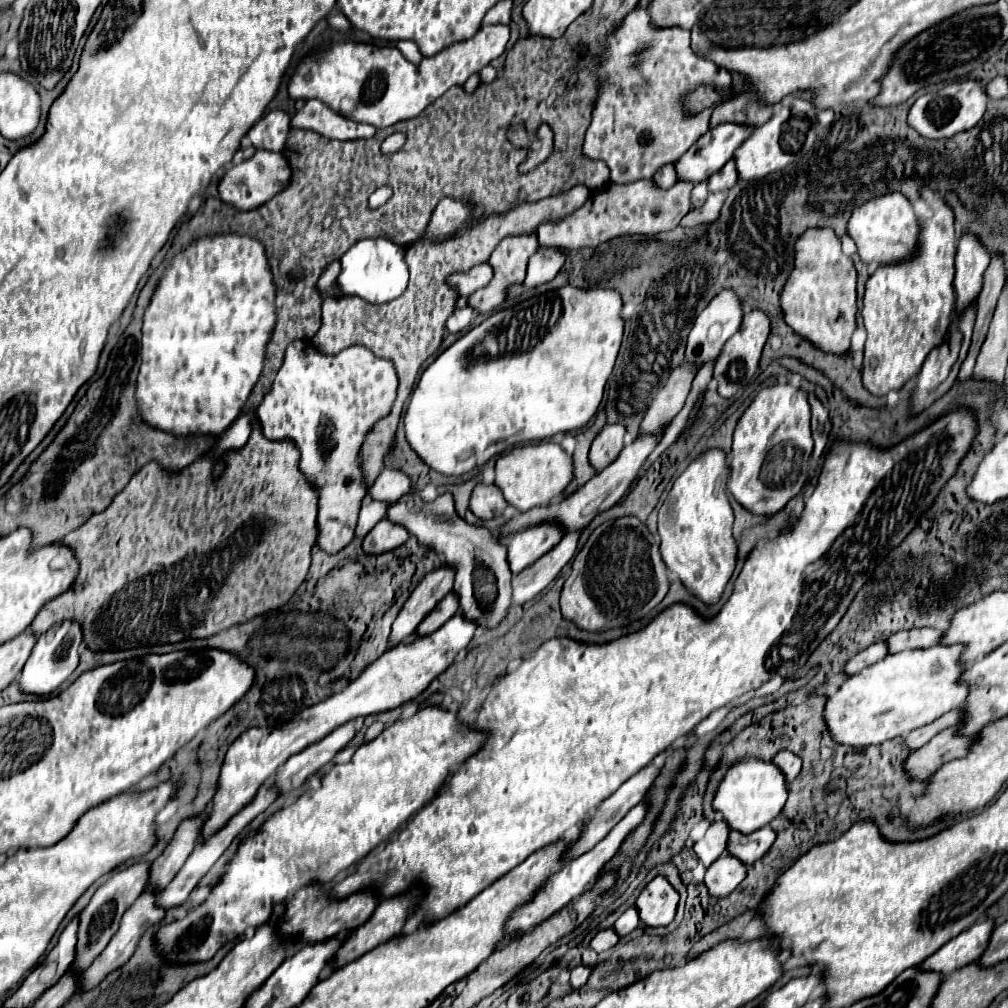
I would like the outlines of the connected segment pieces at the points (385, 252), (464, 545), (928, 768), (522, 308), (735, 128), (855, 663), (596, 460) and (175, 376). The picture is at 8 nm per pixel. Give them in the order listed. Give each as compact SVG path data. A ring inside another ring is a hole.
M364 239L356 243L342 257L342 271L338 285L344 293L358 295L370 303L386 303L400 297L408 285L408 263L404 261L404 247L392 243L390 239Z
M408 493L388 505L386 517L398 525L404 525L422 545L430 545L436 553L442 553L446 563L456 569L454 593L458 595L460 613L468 621L476 621L478 627L496 629L508 615L512 587L512 573L506 561L506 545L502 545L488 529L468 525L454 511L450 493L440 495L436 501L422 501L416 493Z
M944 729L924 747L910 753L902 765L904 773L912 781L926 781L930 779L944 763L964 757L972 745L972 737L956 735L956 729Z
M562 287L556 291L548 291L544 295L536 295L532 299L520 301L514 307L508 309L500 309L494 315L490 315L488 319L484 319L480 325L476 325L474 329L470 329L466 333L466 341L460 339L454 345L450 345L444 353L440 353L436 357L436 361L432 365L428 365L424 369L424 373L420 375L420 381L416 383L406 413L402 417L402 425L404 425L404 433L406 439L412 447L412 451L416 451L416 455L436 473L442 473L446 477L460 477L464 473L470 473L472 469L484 465L490 457L504 453L506 449L512 449L516 445L528 443L528 441L542 441L546 437L552 437L556 433L568 433L574 429L584 427L592 415L596 413L602 395L604 395L604 385L612 373L620 343L622 343L622 333L624 333L624 321L620 319L620 309L622 309L622 299L616 291L610 289L576 289L576 287Z
M722 123L702 135L680 161L674 163L676 179L688 183L706 181L712 173L720 171L742 145L742 141L752 133L752 127Z
M884 641L874 643L874 645L870 645L868 649L856 653L856 655L844 665L844 673L846 673L846 675L856 675L856 673L860 673L862 669L870 667L872 663L876 663L876 661L880 661L880 659L884 659L884 657L886 657L886 643L884 643Z
M614 423L614 425L604 425L604 429L596 435L592 449L590 449L590 463L596 471L602 471L604 467L608 467L622 451L624 443L624 425Z
M246 235L198 237L174 255L166 267L150 305L144 311L140 371L136 379L136 401L142 421L178 437L218 437L240 415L252 387L256 385L266 347L276 323L276 285L266 259L264 245Z

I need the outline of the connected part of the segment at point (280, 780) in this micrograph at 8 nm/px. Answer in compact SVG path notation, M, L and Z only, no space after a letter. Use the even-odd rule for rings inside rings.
M350 721L336 727L322 741L316 741L304 751L292 755L276 773L276 787L280 789L280 793L300 787L308 775L316 773L326 763L330 763L334 755L354 739L354 735L356 735L356 727L354 721Z

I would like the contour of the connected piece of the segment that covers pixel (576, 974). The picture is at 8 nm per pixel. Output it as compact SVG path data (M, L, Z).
M578 965L578 967L574 967L572 969L572 977L570 977L570 985L572 985L572 989L580 989L586 981L588 981L588 977L590 977L590 967L586 967L586 965Z

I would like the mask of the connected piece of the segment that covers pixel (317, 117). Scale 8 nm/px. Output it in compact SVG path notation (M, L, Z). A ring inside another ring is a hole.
M318 99L306 101L306 105L292 117L292 127L308 129L322 137L340 139L340 141L362 139L362 137L368 139L368 137L374 137L374 133L376 133L376 129L372 125L356 123L356 121L328 109L328 105L320 103Z

